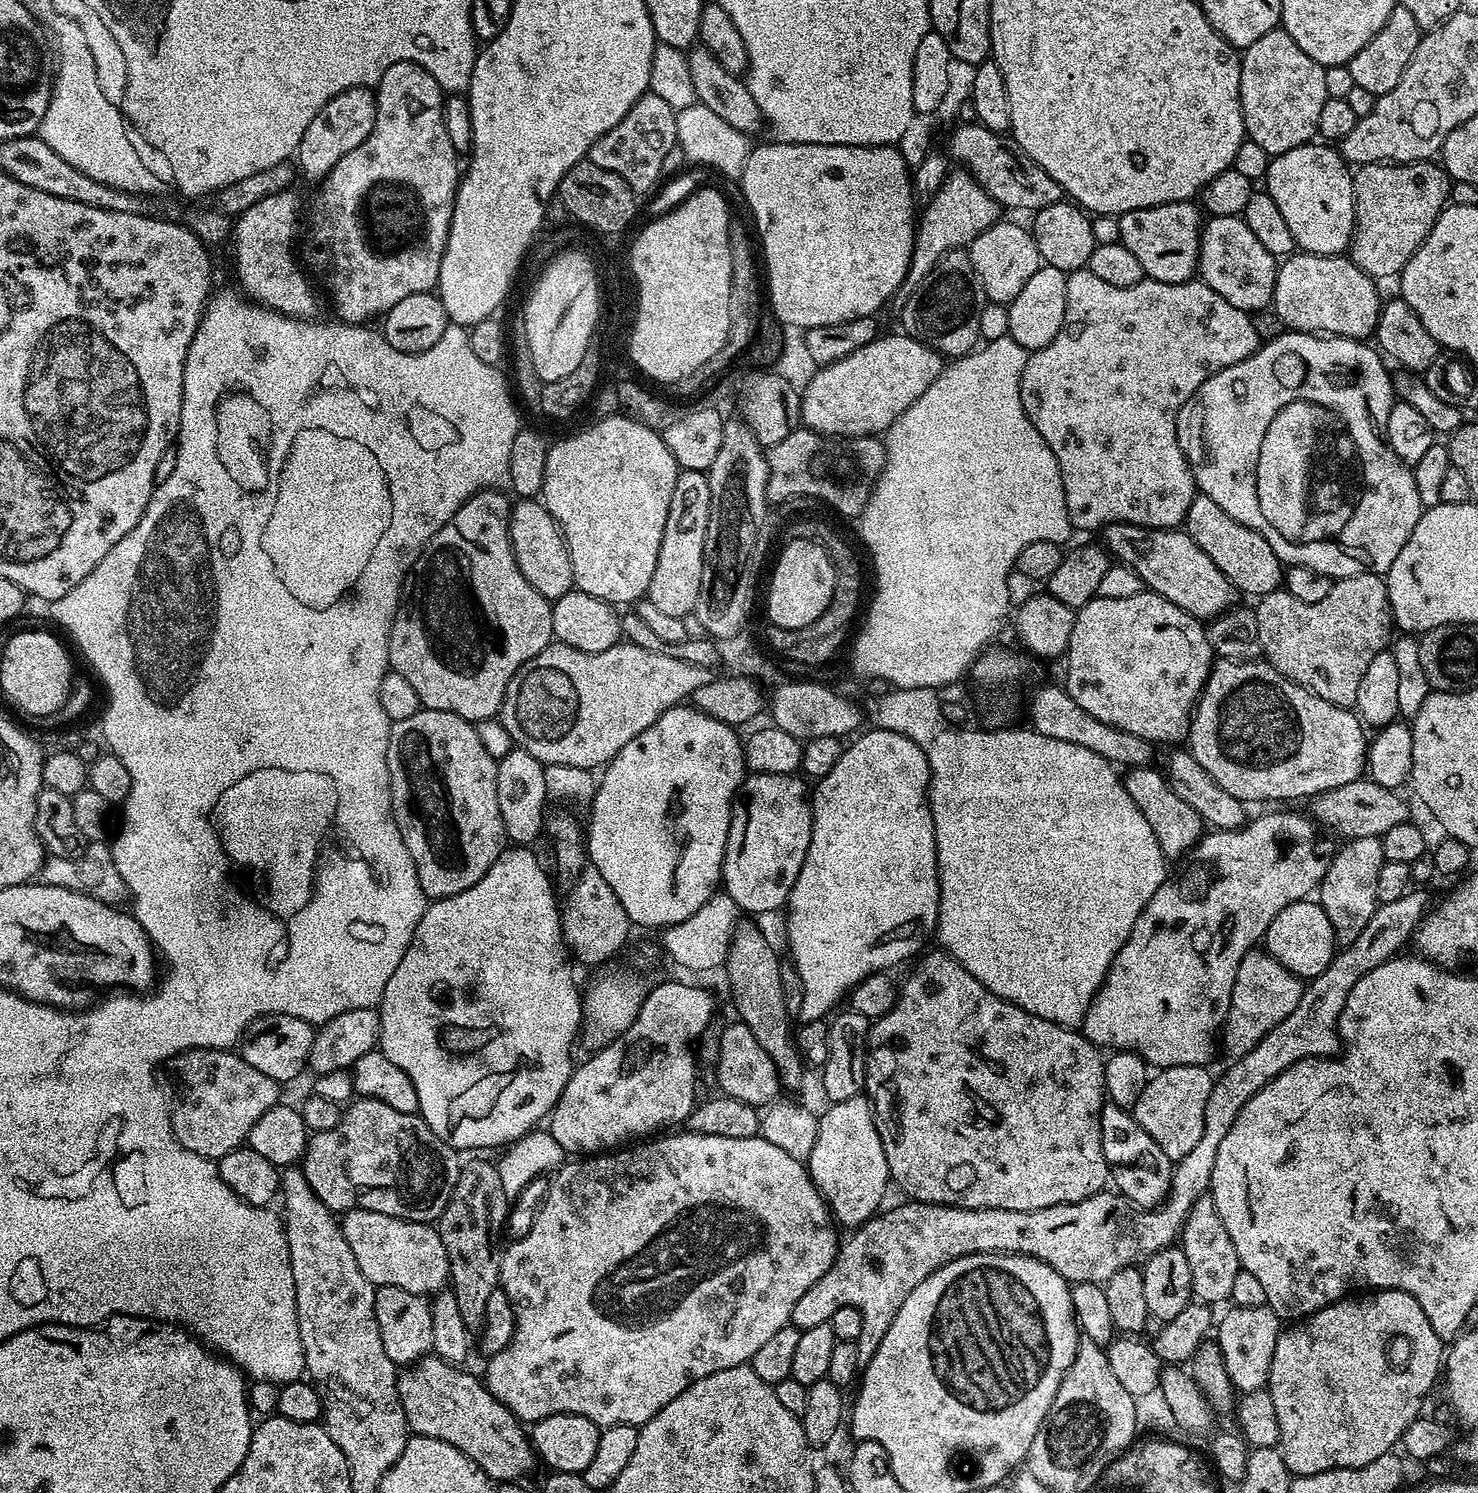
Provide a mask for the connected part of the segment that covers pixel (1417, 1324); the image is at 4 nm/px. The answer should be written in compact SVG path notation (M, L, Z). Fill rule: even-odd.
M1389 1288L1383 1290L1372 1290L1367 1294L1356 1294L1351 1298L1337 1300L1336 1303L1326 1306L1322 1310L1318 1310L1313 1316L1307 1317L1299 1322L1293 1323L1291 1326L1285 1327L1280 1333L1278 1342L1274 1346L1274 1362L1270 1366L1270 1374L1268 1375L1268 1383L1266 1390L1270 1394L1270 1398L1274 1398L1274 1411L1278 1413L1278 1430L1280 1431L1279 1449L1283 1455L1289 1473L1293 1477L1309 1476L1310 1474L1318 1474L1326 1470L1334 1470L1335 1468L1357 1468L1358 1466L1366 1466L1366 1462L1374 1462L1374 1458L1382 1458L1382 1454L1393 1451L1403 1441L1404 1431L1406 1426L1410 1426L1410 1422L1414 1422L1416 1417L1421 1415L1424 1404L1424 1399L1428 1396L1428 1391L1436 1384L1436 1379L1441 1379L1442 1365L1446 1360L1445 1345L1438 1338L1438 1334L1434 1334L1434 1326L1430 1326L1430 1318L1426 1318L1426 1313L1423 1312L1422 1306L1418 1306L1418 1302L1410 1295L1402 1290L1390 1290Z

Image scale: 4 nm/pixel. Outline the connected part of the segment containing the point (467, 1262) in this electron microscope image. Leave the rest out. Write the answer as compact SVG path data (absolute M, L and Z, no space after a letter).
M472 1160L460 1169L454 1194L438 1221L442 1246L448 1255L450 1291L456 1295L462 1322L469 1332L476 1334L488 1319L490 1294L500 1287L500 1231L508 1220L510 1199L503 1192L497 1165L491 1160Z

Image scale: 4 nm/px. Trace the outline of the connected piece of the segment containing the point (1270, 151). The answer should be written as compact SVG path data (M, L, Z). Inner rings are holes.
M1278 26L1243 49L1240 58L1240 105L1247 139L1258 142L1269 158L1286 154L1316 136L1318 117L1326 106L1325 65L1314 62L1294 38Z

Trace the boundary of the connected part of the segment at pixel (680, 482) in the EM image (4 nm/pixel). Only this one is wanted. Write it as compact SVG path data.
M681 469L676 476L667 511L666 528L663 530L662 546L647 599L667 615L682 618L695 611L698 593L701 590L702 566L704 565L706 526L710 516L710 484L705 472Z

